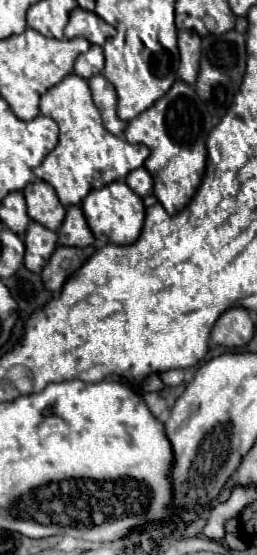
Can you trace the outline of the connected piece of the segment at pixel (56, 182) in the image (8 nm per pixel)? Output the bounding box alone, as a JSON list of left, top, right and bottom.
[33,74,149,206]

